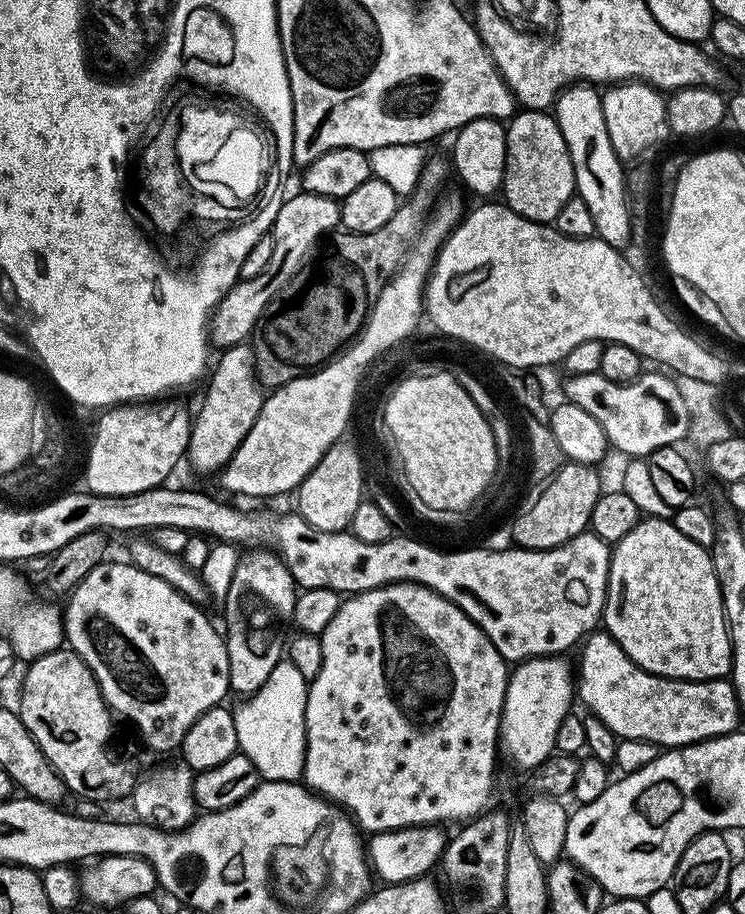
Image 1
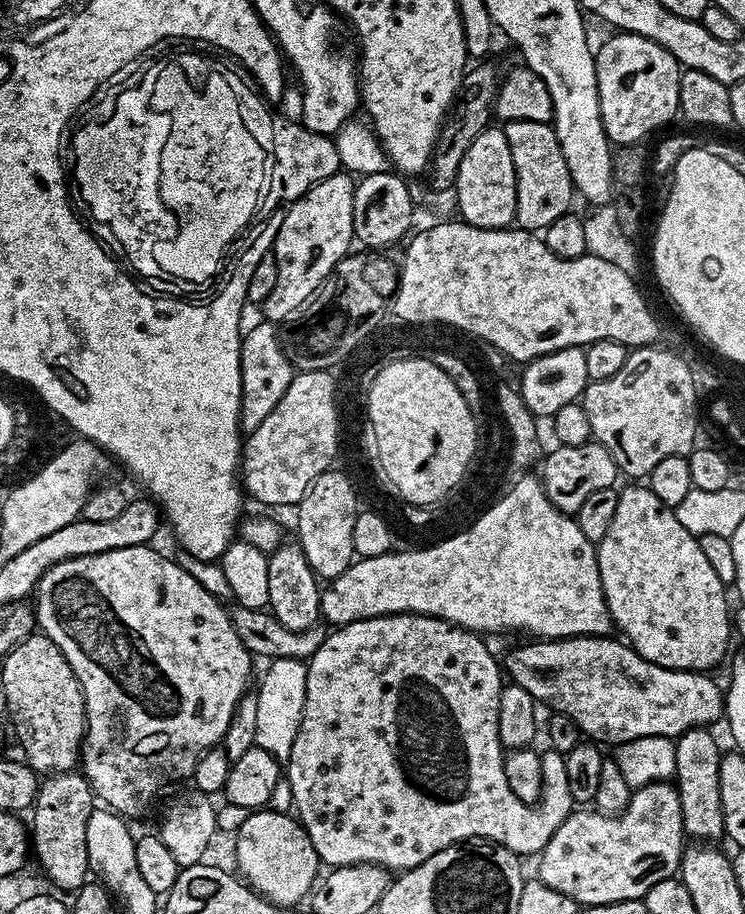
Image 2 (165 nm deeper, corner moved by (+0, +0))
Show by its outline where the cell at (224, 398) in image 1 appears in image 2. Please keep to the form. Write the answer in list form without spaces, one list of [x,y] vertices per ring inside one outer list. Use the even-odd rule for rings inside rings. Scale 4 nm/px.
[[[259,322],[243,333],[240,342],[240,369],[242,370],[242,406],[240,426],[245,433],[262,426],[270,410],[282,402],[282,394],[290,390],[294,369],[290,358],[284,353],[281,333],[271,322]]]

